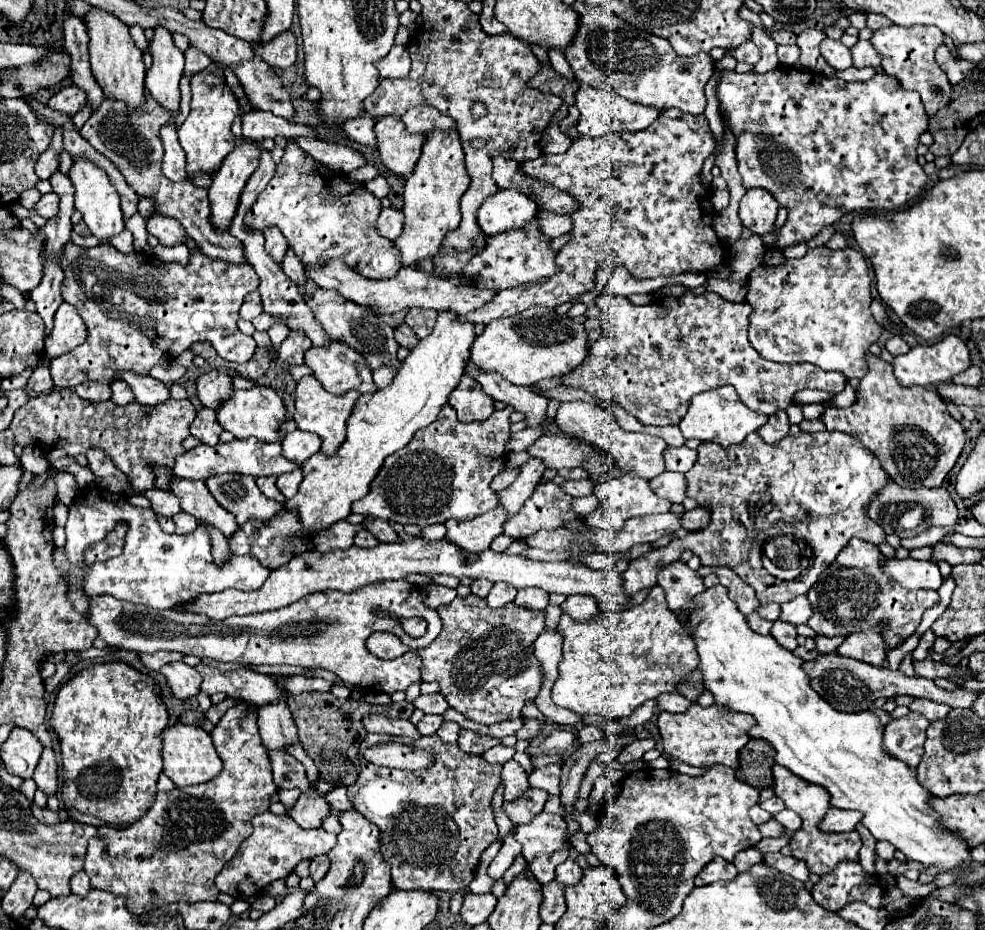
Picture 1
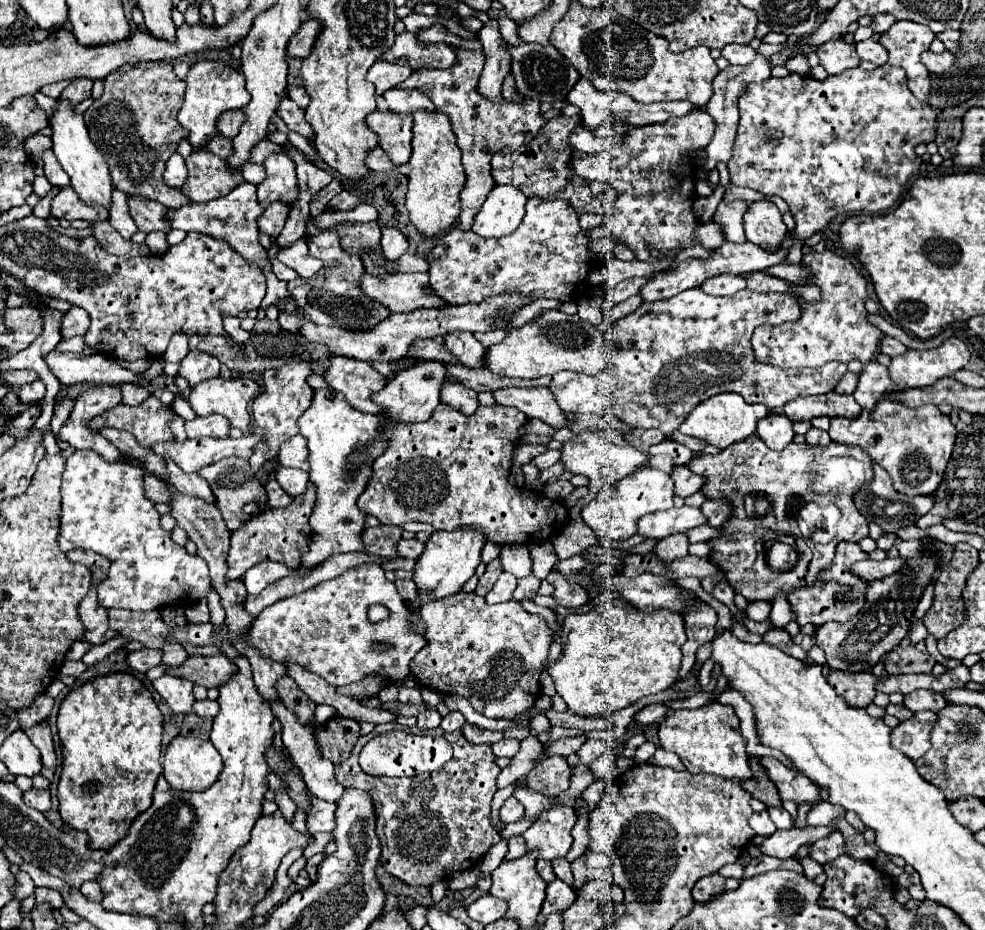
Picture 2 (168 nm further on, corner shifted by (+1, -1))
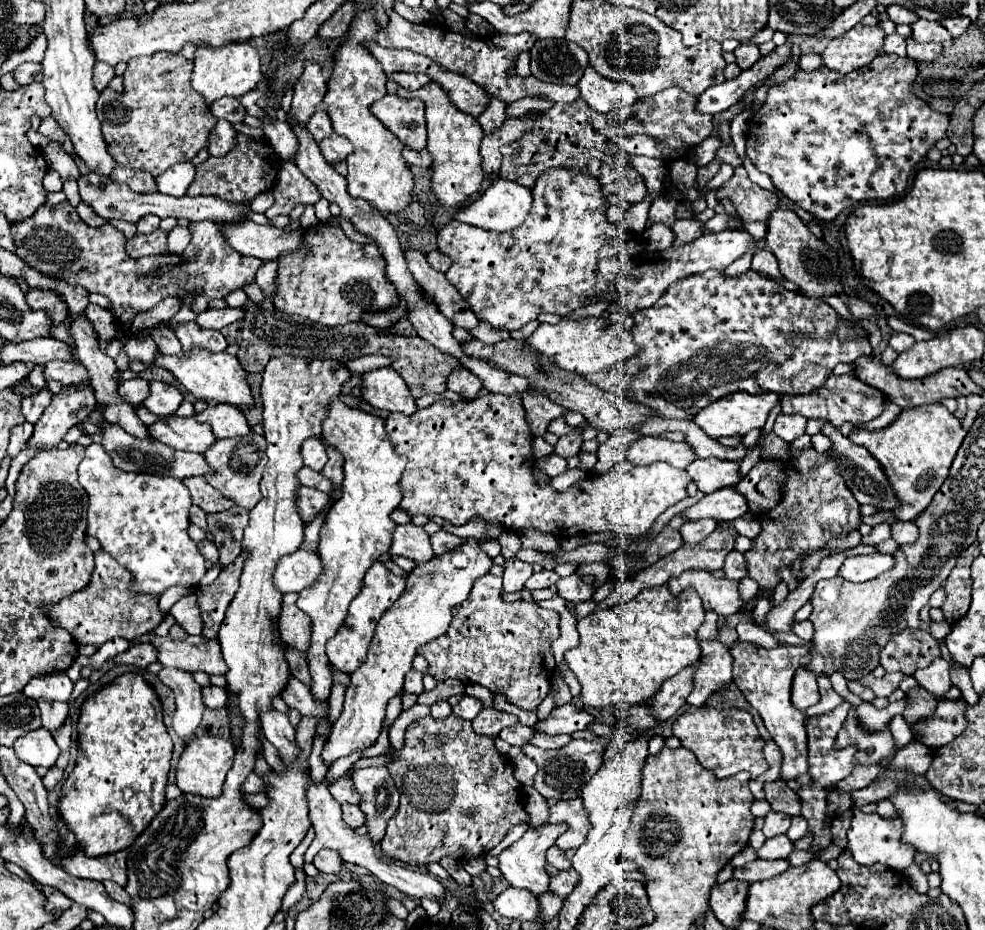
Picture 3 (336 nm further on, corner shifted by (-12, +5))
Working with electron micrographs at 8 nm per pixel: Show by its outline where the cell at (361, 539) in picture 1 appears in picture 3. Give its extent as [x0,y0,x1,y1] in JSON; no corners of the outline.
[390,522,434,566]

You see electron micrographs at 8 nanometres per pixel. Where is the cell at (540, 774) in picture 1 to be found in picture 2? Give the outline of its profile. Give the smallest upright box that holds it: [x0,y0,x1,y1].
[527,756,571,796]

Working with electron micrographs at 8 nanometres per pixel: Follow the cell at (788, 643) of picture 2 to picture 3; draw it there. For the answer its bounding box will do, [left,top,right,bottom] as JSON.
[792,664,820,710]

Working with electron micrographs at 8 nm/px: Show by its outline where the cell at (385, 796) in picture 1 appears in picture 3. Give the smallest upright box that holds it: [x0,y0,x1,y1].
[380,714,528,868]

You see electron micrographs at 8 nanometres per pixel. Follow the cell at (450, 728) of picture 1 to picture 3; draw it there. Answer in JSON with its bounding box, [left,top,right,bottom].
[452,696,482,720]

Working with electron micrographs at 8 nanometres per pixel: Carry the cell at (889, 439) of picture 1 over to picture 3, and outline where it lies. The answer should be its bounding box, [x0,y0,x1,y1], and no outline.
[850,404,966,520]

